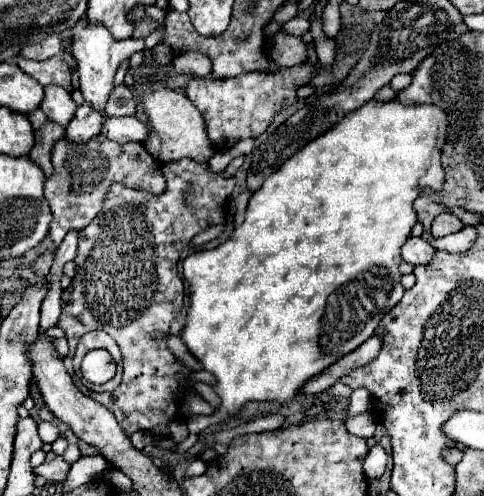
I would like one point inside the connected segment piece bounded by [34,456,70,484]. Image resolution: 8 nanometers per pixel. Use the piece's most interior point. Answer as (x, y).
(56, 470)

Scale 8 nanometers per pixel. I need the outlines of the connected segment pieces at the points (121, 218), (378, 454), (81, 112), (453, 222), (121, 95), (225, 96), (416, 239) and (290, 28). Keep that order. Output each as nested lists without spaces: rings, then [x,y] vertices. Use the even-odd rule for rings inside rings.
[[[176,160],[162,164],[162,176],[166,178],[166,190],[164,194],[156,196],[152,192],[144,192],[138,188],[128,188],[120,182],[112,184],[106,192],[104,204],[100,214],[92,220],[90,226],[80,230],[78,240],[78,254],[74,258],[76,264],[76,276],[62,292],[62,314],[58,320],[58,326],[66,332],[70,354],[66,356],[66,366],[70,366],[70,360],[74,356],[78,338],[90,330],[104,330],[108,332],[120,348],[122,360],[124,360],[124,378],[120,386],[112,394],[92,394],[96,402],[106,406],[126,432],[130,436],[132,432],[152,432],[158,436],[168,436],[168,422],[176,418],[176,400],[180,392],[180,378],[186,374],[186,368],[182,368],[172,352],[166,346],[166,334],[172,324],[172,316],[182,310],[184,302],[184,284],[178,276],[176,262],[182,254],[182,250],[190,244],[190,240],[202,232],[204,228],[212,224],[220,224],[226,220],[226,200],[230,198],[230,192],[236,186],[234,176],[224,176],[224,172],[212,172],[208,164],[194,162],[194,160]],[[184,192],[192,192],[190,196],[204,196],[204,204],[198,206],[196,198],[188,198],[186,202],[182,198]]]
[[[374,446],[374,448],[370,448],[370,452],[368,452],[368,456],[366,456],[366,460],[364,460],[364,474],[366,474],[366,478],[368,480],[372,480],[372,478],[380,478],[382,474],[384,474],[384,468],[386,468],[386,452],[384,452],[384,448],[382,446]]]
[[[84,102],[78,106],[72,122],[68,124],[66,138],[74,140],[74,142],[90,140],[92,136],[96,136],[100,132],[102,120],[104,120],[104,114],[98,112],[96,108],[92,108],[90,102]]]
[[[440,214],[440,216],[436,216],[436,220],[432,222],[432,238],[440,238],[440,236],[448,236],[448,234],[452,234],[452,232],[458,232],[458,230],[462,230],[464,228],[464,224],[456,218],[456,216],[452,216],[452,214]]]
[[[120,84],[112,90],[108,102],[106,102],[106,116],[132,116],[136,112],[136,100],[128,86]]]
[[[300,64],[292,68],[274,70],[270,74],[248,72],[234,78],[212,80],[212,78],[192,78],[186,84],[186,96],[200,110],[206,122],[208,138],[216,150],[228,150],[244,138],[256,138],[272,122],[274,114],[296,100],[296,88],[304,86],[316,74],[316,66]]]
[[[410,236],[402,246],[402,260],[408,264],[428,264],[432,256],[434,248],[422,236]]]
[[[294,16],[292,20],[288,20],[288,22],[282,26],[284,32],[294,34],[294,36],[302,36],[304,32],[308,32],[308,28],[310,28],[310,22],[304,20],[304,18],[300,18],[300,16]]]

